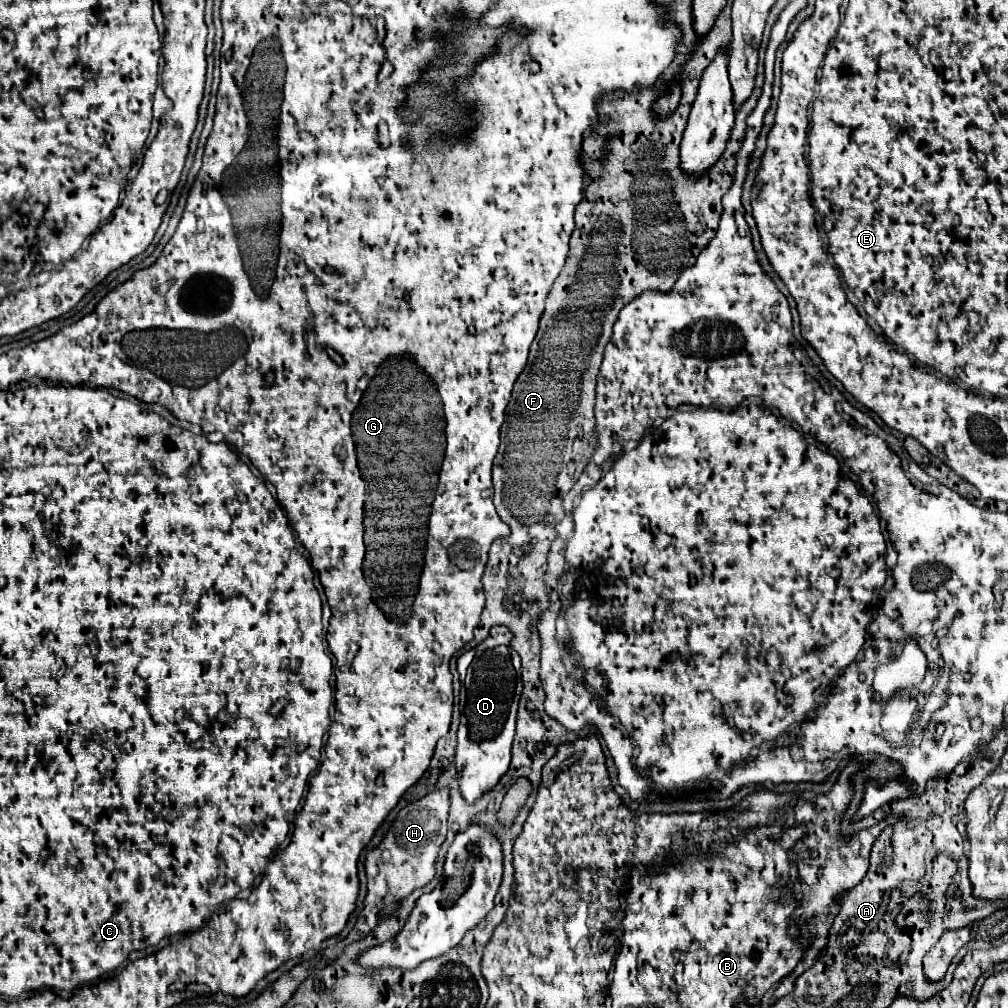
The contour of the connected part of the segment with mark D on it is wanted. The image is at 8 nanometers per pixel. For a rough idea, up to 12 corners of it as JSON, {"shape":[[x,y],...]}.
{"shape":[[505,626],[457,658],[459,790],[509,770],[523,688]]}

